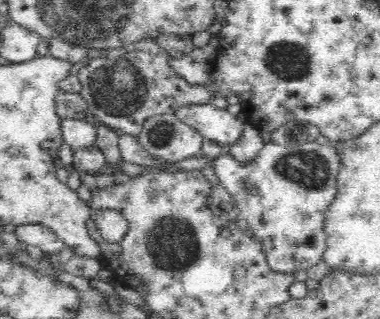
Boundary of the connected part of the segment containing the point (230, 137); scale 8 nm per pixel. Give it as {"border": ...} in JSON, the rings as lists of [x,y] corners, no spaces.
{"border":[[[210,104],[190,105],[178,109],[176,116],[221,148],[236,145],[243,139],[246,122],[228,113],[227,109]]]}

